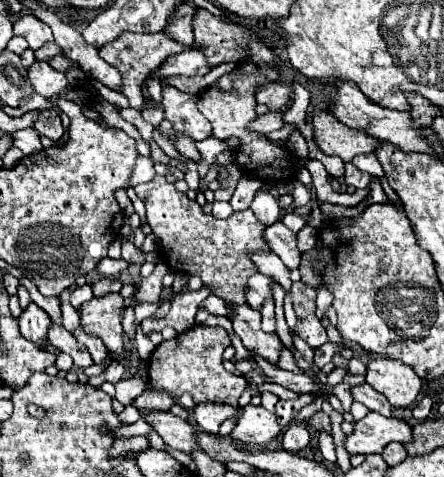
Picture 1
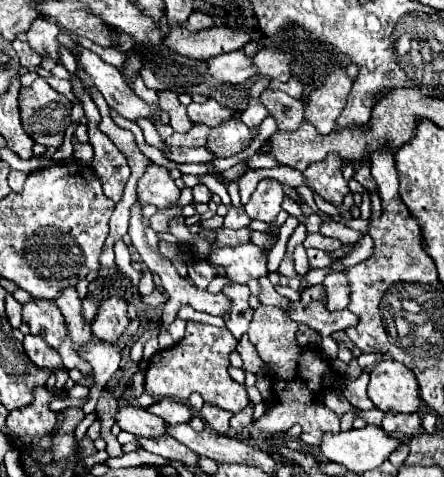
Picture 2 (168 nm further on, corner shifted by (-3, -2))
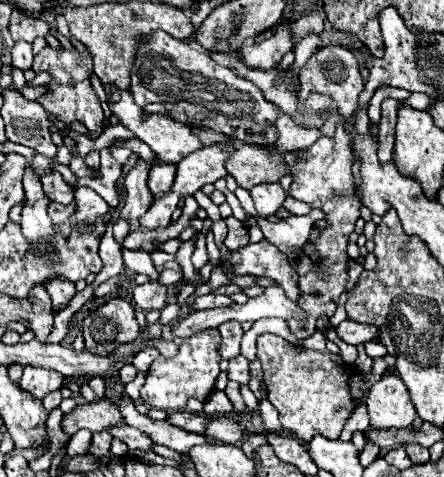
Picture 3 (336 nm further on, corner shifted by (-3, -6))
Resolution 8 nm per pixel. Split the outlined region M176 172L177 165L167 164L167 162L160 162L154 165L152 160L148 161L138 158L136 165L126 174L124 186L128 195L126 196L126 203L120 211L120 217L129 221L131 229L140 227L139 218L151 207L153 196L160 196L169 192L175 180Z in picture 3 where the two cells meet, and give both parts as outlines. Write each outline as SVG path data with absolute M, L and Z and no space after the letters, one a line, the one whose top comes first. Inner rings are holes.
M138 158L136 165L126 174L124 186L128 195L120 211L120 217L129 221L131 229L140 227L140 216L151 207L153 194L148 188L148 176L153 166L152 160Z
M160 162L150 169L148 176L148 188L153 196L164 195L172 188L172 183L175 180L177 165Z

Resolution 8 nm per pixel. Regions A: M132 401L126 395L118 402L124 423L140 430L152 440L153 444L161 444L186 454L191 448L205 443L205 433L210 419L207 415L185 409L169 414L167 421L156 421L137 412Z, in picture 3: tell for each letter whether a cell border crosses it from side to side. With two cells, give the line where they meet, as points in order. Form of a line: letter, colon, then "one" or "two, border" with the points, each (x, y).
A: two, border (166, 421), (177, 427), (204, 435)

